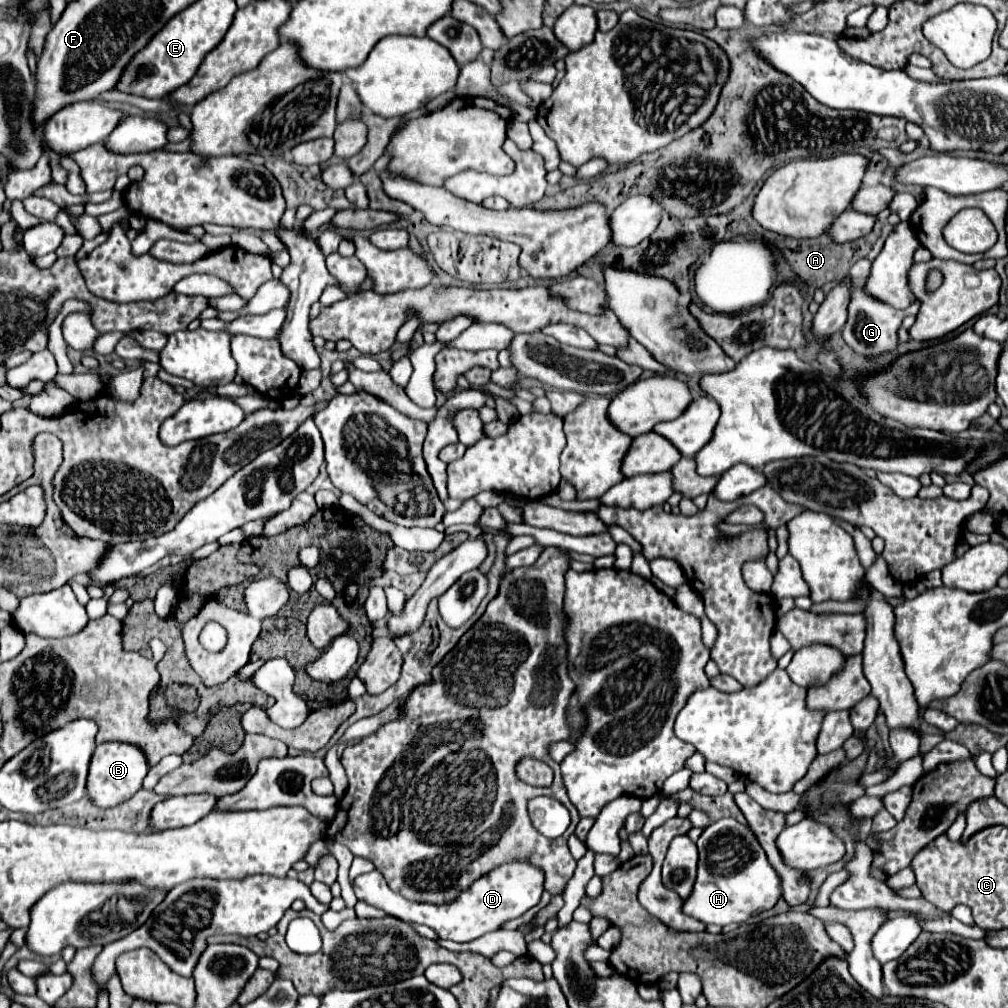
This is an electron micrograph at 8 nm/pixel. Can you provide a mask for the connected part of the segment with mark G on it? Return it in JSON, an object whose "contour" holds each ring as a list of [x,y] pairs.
{"contour":[[[853,282],[847,312],[849,312],[849,316],[847,316],[845,328],[841,330],[841,336],[855,352],[865,354],[865,356],[879,356],[897,346],[897,328],[901,326],[901,320],[905,318],[903,310],[895,310],[893,306],[873,298],[871,294],[865,292],[863,286],[857,286]]]}

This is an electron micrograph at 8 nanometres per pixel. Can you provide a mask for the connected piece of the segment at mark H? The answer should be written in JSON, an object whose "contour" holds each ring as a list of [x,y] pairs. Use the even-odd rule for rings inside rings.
{"contour":[[[733,818],[709,824],[697,840],[699,866],[693,892],[683,900],[683,914],[703,924],[743,924],[751,916],[769,910],[781,896],[781,878],[767,862],[763,848],[749,826]]]}

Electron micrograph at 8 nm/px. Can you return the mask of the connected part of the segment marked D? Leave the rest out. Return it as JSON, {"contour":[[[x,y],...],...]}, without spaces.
{"contour":[[[519,862],[503,864],[503,866],[495,868],[493,872],[489,872],[487,876],[473,882],[471,888],[461,892],[461,896],[457,900],[445,902],[441,906],[417,904],[417,902],[411,902],[411,900],[399,896],[397,892],[391,892],[385,878],[377,870],[357,876],[353,882],[353,890],[359,900],[363,900],[375,908],[381,908],[395,918],[425,924],[425,926],[433,928],[439,938],[447,938],[453,942],[469,942],[487,932],[497,930],[505,920],[517,918],[525,910],[533,908],[539,902],[541,892],[543,892],[543,870],[533,868],[529,864],[519,864]]]}

